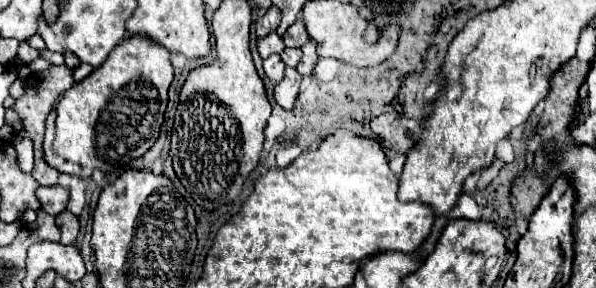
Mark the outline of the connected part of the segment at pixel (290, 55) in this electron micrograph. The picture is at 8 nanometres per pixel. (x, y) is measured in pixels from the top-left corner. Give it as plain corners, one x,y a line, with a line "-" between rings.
286,48
280,56
282,56
286,66
296,66
300,62
300,58
302,58
302,50
300,48

